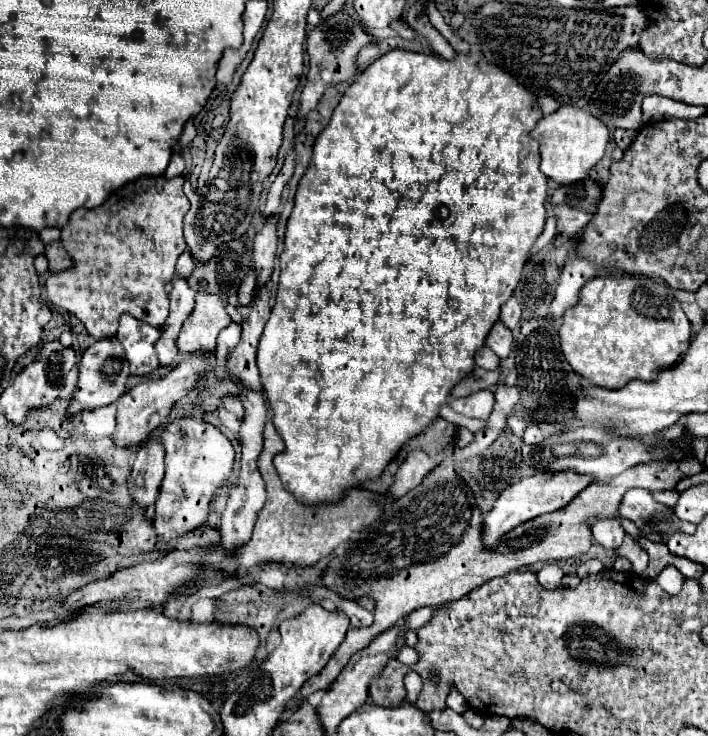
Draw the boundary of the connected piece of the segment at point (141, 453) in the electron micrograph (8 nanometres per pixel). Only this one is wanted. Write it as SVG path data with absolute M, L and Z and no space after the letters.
M148 439L136 453L132 475L128 479L134 501L146 509L154 503L164 477L164 445L162 439Z

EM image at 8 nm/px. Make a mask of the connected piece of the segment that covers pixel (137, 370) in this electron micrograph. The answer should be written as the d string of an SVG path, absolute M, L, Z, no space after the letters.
M132 315L120 317L118 341L124 347L124 357L130 363L132 375L148 375L160 367L154 343L160 337L160 329L134 319Z

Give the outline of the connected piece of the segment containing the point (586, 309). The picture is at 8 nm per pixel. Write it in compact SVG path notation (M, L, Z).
M606 275L590 279L578 295L578 303L564 311L560 327L560 349L570 367L596 387L620 389L632 379L652 381L658 371L672 367L682 359L690 345L690 321L670 287L650 277Z

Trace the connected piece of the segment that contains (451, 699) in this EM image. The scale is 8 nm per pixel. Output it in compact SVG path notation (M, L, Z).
M450 691L446 705L448 705L452 711L456 711L456 713L464 713L464 711L466 711L466 701L464 701L464 697L462 697L458 691Z

